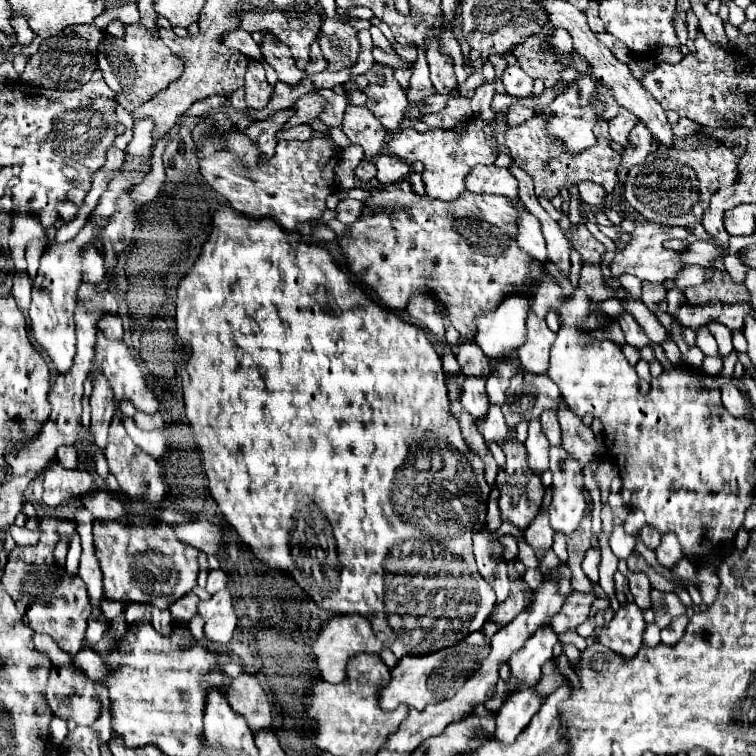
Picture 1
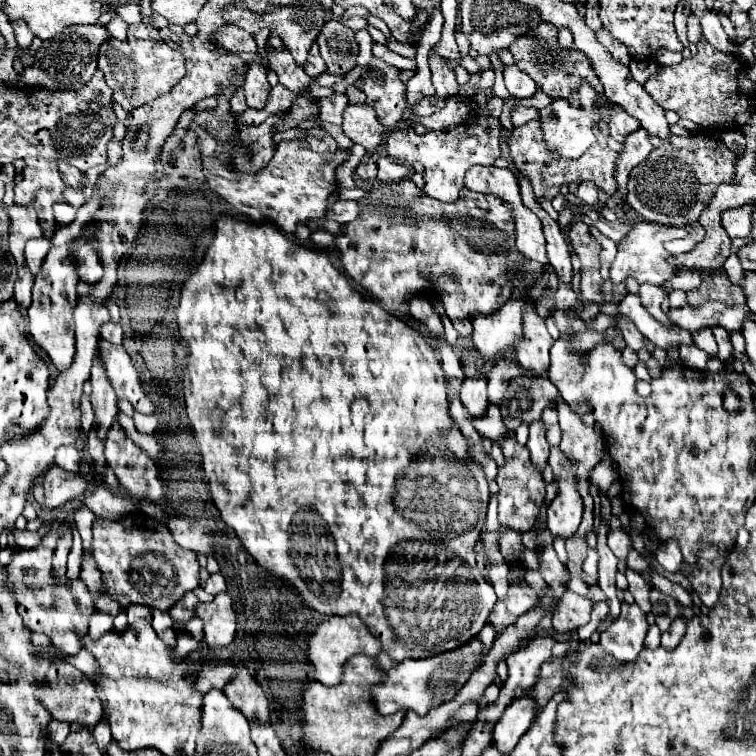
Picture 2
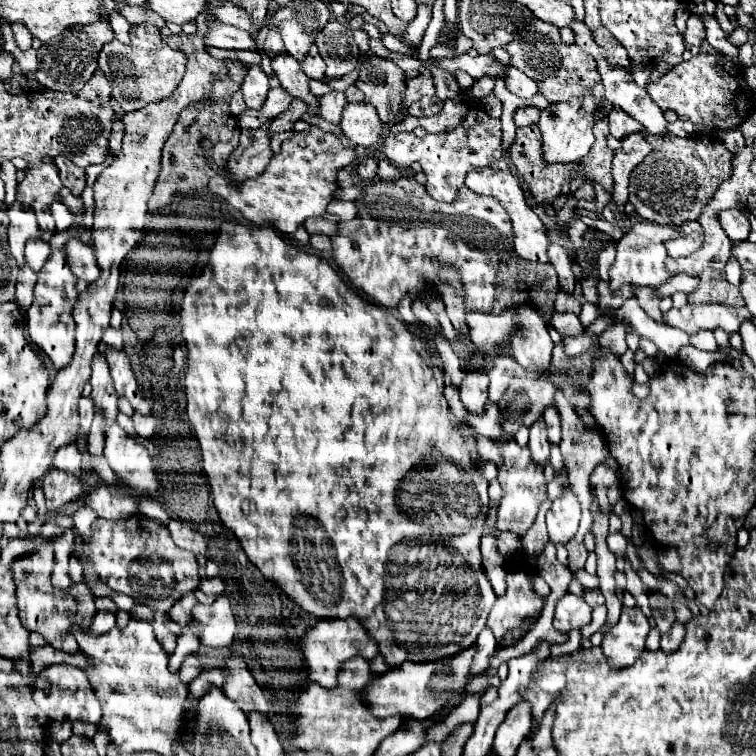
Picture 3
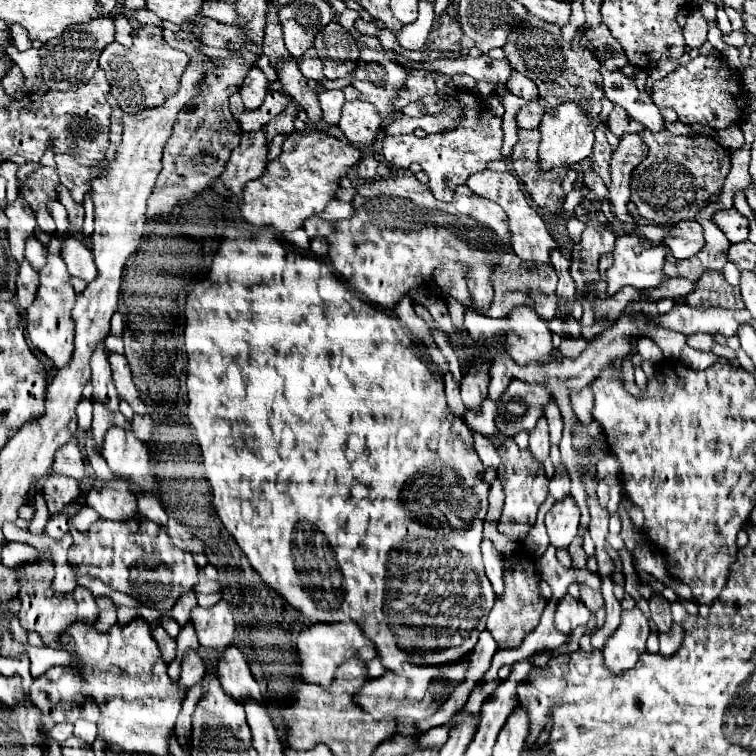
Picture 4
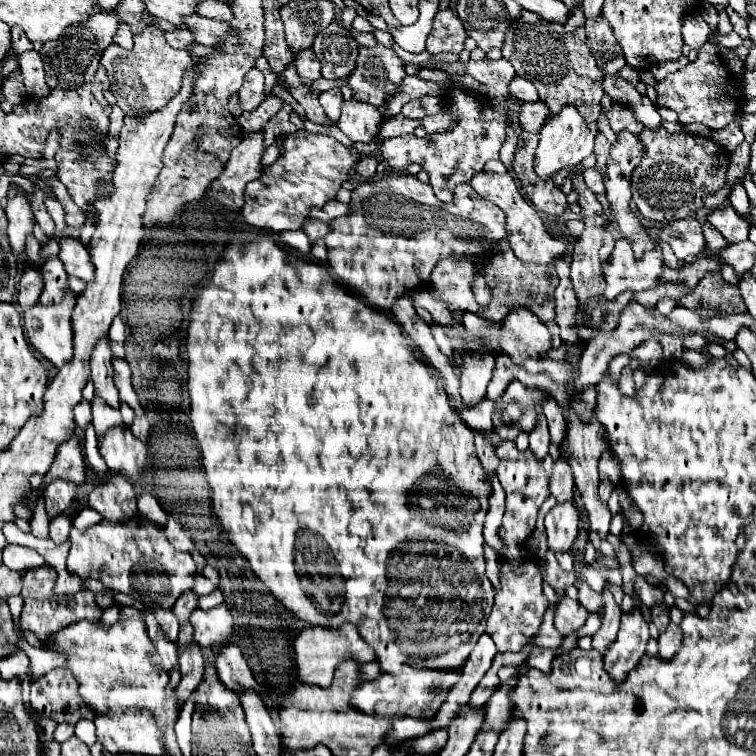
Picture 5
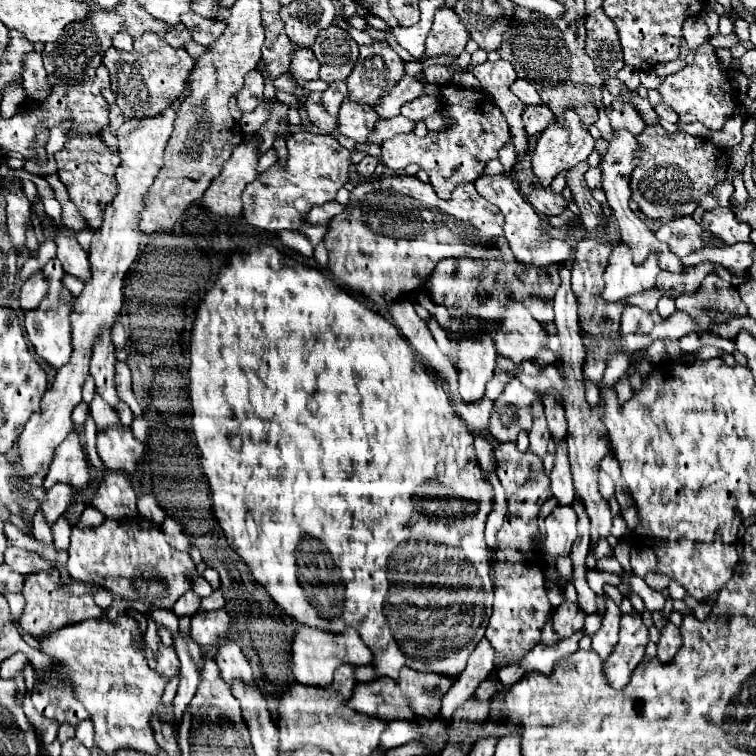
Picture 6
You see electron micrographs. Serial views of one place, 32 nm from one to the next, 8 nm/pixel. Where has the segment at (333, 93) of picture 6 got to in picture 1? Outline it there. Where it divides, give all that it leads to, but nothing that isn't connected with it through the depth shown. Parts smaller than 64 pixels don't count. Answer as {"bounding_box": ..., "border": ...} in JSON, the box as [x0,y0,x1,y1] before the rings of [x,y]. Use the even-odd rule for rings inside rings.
{"bounding_box":[320,94,346,128],"border":[[[334,94],[330,100],[326,100],[326,108],[320,114],[320,120],[328,126],[328,128],[338,128],[342,124],[342,116],[346,110],[346,98]]]}

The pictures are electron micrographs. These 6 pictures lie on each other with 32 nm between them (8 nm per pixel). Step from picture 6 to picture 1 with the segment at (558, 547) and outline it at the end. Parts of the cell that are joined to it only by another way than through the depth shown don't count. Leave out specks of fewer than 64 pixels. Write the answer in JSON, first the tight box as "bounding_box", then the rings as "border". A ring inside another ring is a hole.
{"bounding_box":[550,446,584,534],"border":[[[562,446],[550,448],[550,470],[552,470],[552,502],[550,502],[550,524],[554,530],[572,534],[584,518],[584,476],[580,462],[570,456]]]}

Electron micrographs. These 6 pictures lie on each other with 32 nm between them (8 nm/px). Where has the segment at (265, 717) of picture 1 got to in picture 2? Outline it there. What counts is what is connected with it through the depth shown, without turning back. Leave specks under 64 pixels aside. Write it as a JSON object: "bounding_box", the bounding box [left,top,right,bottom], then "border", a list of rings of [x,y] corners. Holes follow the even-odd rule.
{"bounding_box":[224,666,270,724],"border":[[[240,666],[240,672],[224,686],[224,694],[236,694],[236,708],[248,720],[256,720],[256,724],[270,722],[270,701],[245,667]]]}

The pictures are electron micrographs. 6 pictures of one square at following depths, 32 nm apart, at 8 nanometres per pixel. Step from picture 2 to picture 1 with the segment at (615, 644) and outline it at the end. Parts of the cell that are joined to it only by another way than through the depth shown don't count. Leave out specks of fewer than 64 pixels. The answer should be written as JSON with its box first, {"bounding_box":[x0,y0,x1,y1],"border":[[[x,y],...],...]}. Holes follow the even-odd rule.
{"bounding_box":[600,602,644,658],"border":[[[634,602],[622,604],[614,618],[610,620],[608,628],[600,632],[600,642],[606,648],[612,648],[618,656],[632,658],[642,646],[642,632],[644,632],[644,618],[640,608]]]}

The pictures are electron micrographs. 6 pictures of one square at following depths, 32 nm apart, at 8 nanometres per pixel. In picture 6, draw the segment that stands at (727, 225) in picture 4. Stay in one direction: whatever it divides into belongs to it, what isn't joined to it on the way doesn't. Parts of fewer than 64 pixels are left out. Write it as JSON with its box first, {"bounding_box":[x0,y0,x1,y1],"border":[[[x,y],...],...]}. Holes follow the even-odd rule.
{"bounding_box":[702,208,750,246],"border":[[[714,208],[704,214],[702,218],[702,240],[706,244],[706,230],[714,236],[718,236],[726,246],[732,246],[736,242],[748,242],[750,240],[750,226],[740,222],[732,208]]]}

